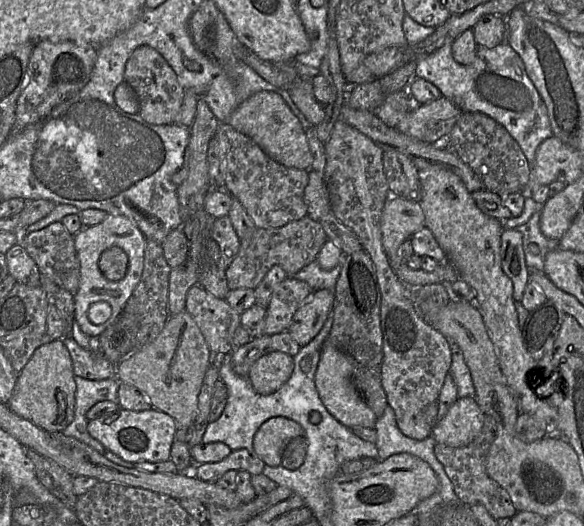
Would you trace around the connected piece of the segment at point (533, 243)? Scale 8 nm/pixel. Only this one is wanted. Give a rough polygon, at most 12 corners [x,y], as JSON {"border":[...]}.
{"border":[[540,211],[516,227],[523,235],[526,265],[544,272],[546,255],[559,241],[540,229]]}

